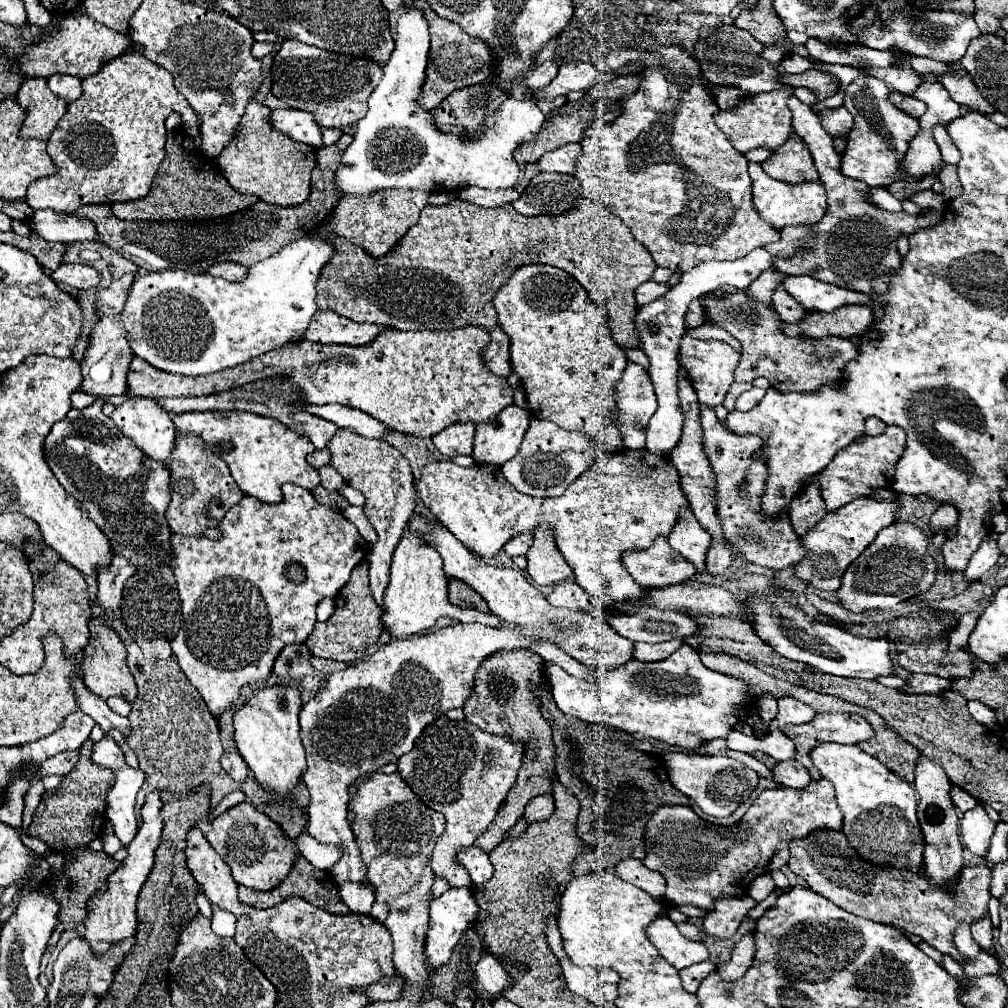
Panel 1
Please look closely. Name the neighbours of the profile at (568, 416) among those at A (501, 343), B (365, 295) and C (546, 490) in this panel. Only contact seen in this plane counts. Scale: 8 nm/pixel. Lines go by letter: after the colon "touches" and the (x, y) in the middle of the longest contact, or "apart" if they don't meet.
A: touches (509, 347)
B: touches (575, 280)
C: touches (575, 431)

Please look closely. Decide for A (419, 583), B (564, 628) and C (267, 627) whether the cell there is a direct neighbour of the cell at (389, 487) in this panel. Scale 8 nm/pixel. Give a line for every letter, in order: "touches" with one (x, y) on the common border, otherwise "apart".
A: touches (388, 570)
B: touches (410, 520)
C: touches (367, 551)

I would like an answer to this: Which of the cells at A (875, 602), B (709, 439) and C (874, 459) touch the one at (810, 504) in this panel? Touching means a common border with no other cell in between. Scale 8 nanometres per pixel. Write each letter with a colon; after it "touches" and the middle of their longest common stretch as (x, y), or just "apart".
A: apart
B: touches (791, 523)
C: touches (820, 495)

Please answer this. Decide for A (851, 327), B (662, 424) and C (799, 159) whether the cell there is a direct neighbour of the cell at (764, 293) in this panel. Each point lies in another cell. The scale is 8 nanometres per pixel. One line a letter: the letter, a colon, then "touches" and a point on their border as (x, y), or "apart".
A: apart
B: touches (758, 276)
C: apart

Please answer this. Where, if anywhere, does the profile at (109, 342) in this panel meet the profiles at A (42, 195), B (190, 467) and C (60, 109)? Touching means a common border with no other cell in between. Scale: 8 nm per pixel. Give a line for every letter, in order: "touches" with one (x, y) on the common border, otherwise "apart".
A: apart
B: apart
C: apart

